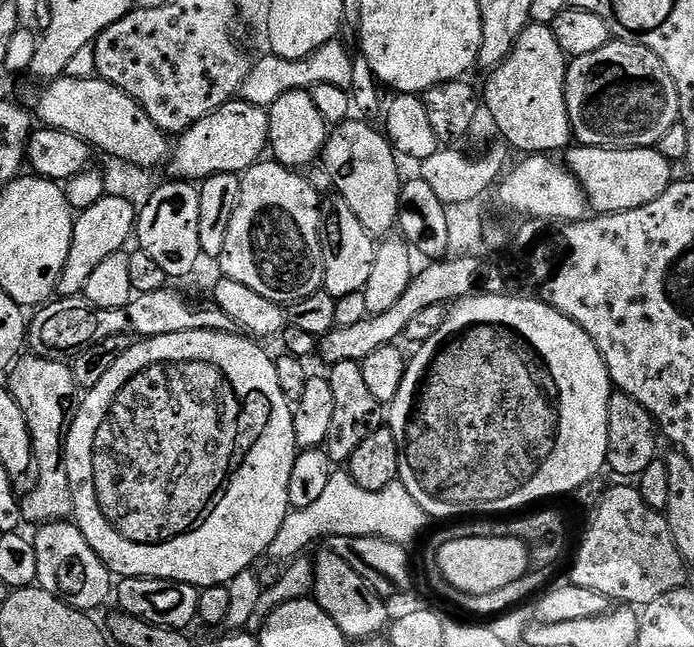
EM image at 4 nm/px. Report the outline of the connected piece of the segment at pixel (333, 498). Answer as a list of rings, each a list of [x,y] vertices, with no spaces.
[[[336,470],[333,471],[326,491],[311,506],[289,511],[274,542],[270,542],[267,555],[276,560],[291,562],[307,553],[307,548],[315,540],[323,541],[331,536],[377,536],[408,546],[411,540],[419,538],[420,531],[428,523],[428,513],[422,510],[422,506],[418,506],[418,502],[414,502],[410,490],[406,490],[404,484],[395,482],[377,492],[364,490],[347,471]]]

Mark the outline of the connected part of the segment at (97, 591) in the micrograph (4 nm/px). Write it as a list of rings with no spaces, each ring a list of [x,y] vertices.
[[[61,522],[58,524],[41,524],[35,529],[34,543],[38,554],[38,574],[36,584],[46,589],[50,594],[54,594],[60,600],[65,600],[70,607],[76,608],[85,614],[95,613],[95,608],[103,606],[114,592],[114,577],[109,572],[107,566],[94,554],[90,542],[82,534],[82,530],[77,528],[75,523]]]

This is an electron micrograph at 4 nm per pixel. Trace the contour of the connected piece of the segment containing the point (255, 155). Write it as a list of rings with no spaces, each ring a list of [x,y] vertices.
[[[242,98],[229,100],[214,114],[202,118],[202,122],[194,122],[185,132],[179,133],[177,142],[170,152],[170,165],[172,164],[173,177],[189,182],[203,182],[214,174],[235,172],[243,174],[255,164],[261,163],[263,152],[268,148],[268,113],[265,109],[254,106]]]

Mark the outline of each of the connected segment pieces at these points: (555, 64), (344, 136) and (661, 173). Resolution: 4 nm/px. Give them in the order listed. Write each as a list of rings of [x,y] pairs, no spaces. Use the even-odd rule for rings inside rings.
[[[529,23],[527,28],[514,42],[512,53],[496,68],[487,73],[488,81],[482,88],[482,104],[488,108],[488,116],[496,123],[499,139],[508,147],[520,154],[557,154],[563,153],[573,143],[570,114],[566,110],[566,94],[564,83],[568,73],[569,61],[564,55],[562,46],[558,46],[558,38],[554,38],[551,27],[547,24]]]
[[[347,119],[328,133],[322,153],[324,172],[332,179],[335,195],[341,196],[354,210],[358,222],[373,238],[384,238],[400,219],[400,186],[402,175],[396,165],[398,155],[379,127],[361,120]]]
[[[572,146],[567,149],[566,167],[584,191],[591,211],[625,212],[646,202],[654,202],[673,183],[673,165],[669,164],[655,148],[585,148]]]

